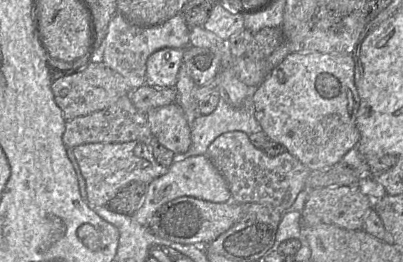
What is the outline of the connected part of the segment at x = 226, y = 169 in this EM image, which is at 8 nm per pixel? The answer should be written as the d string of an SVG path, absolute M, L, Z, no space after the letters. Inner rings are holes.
M242 131L226 132L218 136L209 145L205 155L226 180L232 200L237 203L268 204L283 213L291 208L297 195L305 189L311 173L288 151L274 157L268 156L256 148Z

